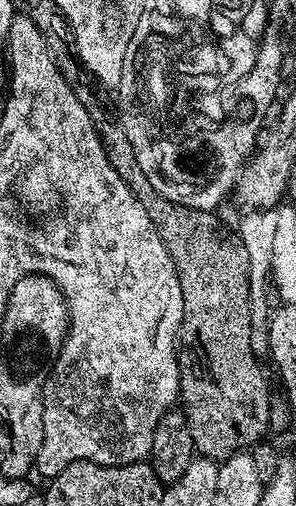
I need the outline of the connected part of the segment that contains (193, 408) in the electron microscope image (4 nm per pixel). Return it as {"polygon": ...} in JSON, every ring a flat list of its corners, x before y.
{"polygon":[[65,34,49,36,50,52,60,69,60,73,68,81,70,88,80,97,80,105,88,109,88,117,92,117,92,125,102,139,104,153,108,161,112,161,112,169,120,173,120,177,132,189,132,193,144,205,144,213,153,221,156,233,164,241,168,253,178,270,180,293,184,297,184,317,182,329,178,332,178,370,180,372,180,399,184,406,187,425,190,427,194,450,201,458,223,461,240,451,250,449,267,438,266,430,270,427,270,383,258,364,259,356,254,353,251,344,250,328,250,289,249,289,249,257,244,243,237,230,225,227,214,211,192,209,188,205,180,205,168,201,156,189,152,189,152,181,144,177,140,169,140,161,136,161,136,149,132,149,132,141,128,141,128,133,121,122,98,100,94,92,96,80,82,66,77,54,72,50,72,43]]}

